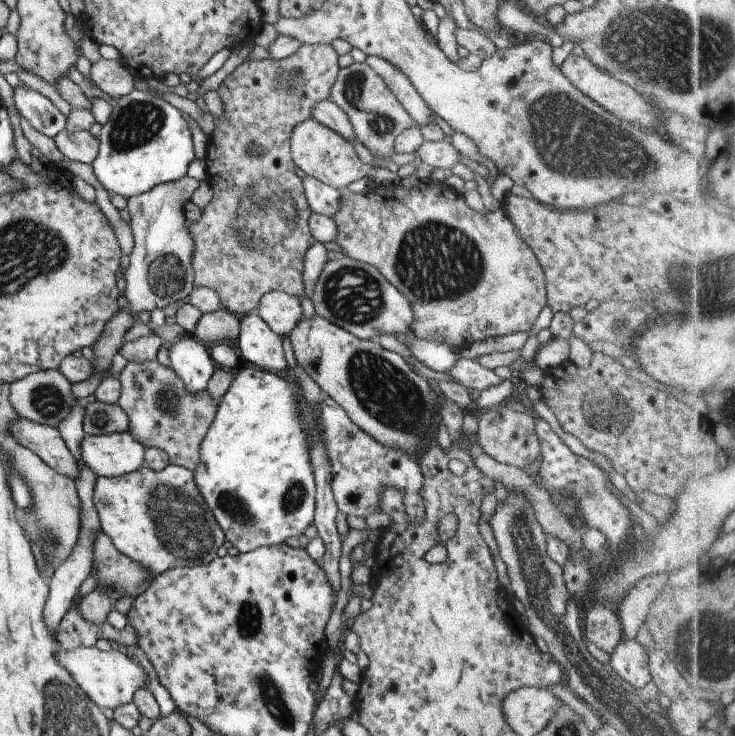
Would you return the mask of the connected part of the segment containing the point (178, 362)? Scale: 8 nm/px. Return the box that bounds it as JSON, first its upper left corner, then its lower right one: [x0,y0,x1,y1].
[169,334,217,393]

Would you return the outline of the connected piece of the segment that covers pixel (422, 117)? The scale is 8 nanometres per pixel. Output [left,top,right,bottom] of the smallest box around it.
[364,55,431,125]

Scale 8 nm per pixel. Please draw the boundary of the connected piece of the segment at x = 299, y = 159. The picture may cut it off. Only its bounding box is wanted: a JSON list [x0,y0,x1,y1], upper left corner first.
[289,118,401,190]

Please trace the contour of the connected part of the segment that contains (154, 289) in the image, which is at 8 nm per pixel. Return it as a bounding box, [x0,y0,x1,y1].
[90,175,198,371]

